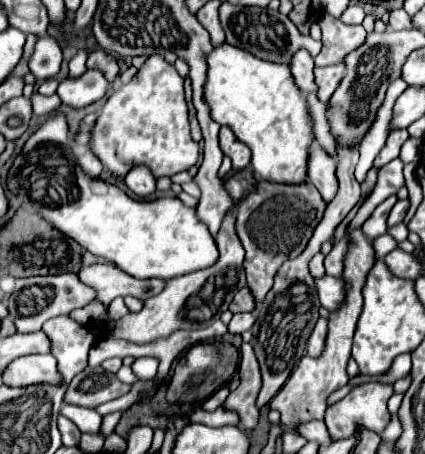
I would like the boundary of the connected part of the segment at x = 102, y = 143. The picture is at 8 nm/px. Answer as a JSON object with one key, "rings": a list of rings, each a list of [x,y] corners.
{"rings":[[[154,54],[146,60],[146,64],[138,70],[138,74],[126,84],[112,92],[106,100],[98,120],[90,130],[90,146],[96,158],[110,170],[112,176],[124,178],[136,166],[148,166],[154,178],[174,176],[178,172],[186,172],[196,166],[200,158],[200,146],[190,136],[190,122],[188,122],[188,106],[184,100],[184,86],[182,76],[170,66],[160,54]]]}

